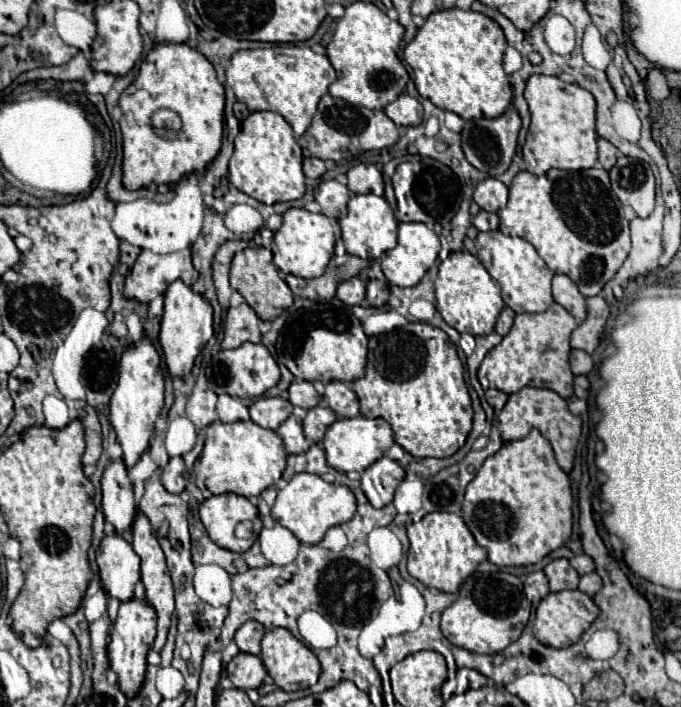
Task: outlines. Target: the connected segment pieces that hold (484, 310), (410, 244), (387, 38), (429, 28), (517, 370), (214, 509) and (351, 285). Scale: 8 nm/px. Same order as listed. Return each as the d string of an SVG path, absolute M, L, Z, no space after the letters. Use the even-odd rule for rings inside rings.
M468 250L452 252L439 264L434 290L436 290L436 308L440 310L448 326L456 328L460 334L472 336L484 336L494 332L494 324L504 308L500 286L490 278L486 268Z
M400 224L398 226L398 246L394 250L388 250L380 256L380 266L384 276L394 286L416 286L420 278L434 266L440 252L440 240L434 230L430 230L426 224Z
M372 2L350 4L336 24L332 42L326 46L328 58L338 74L338 80L330 84L330 94L370 110L382 110L386 104L396 100L408 82L408 72L398 58L402 36L404 26L390 20Z
M458 8L434 12L426 18L426 24L418 30L414 40L404 48L404 60L414 70L414 84L422 98L428 98L442 110L450 110L464 120L498 118L512 104L512 86L502 70L502 56L506 50L506 38L502 28L480 12L464 12Z
M552 304L542 314L518 314L514 318L512 330L486 354L478 370L479 382L484 389L502 390L506 394L520 392L524 386L548 388L568 400L574 396L574 374L570 370L568 356L570 336L576 328L576 318L570 316L560 304Z
M220 494L208 498L200 506L200 520L212 542L232 552L246 552L262 528L258 508L248 498L238 494ZM242 520L252 522L250 538L238 538L234 532Z
M358 276L356 278L350 278L350 280L344 280L338 290L336 290L336 296L348 304L348 306L354 306L354 304L362 304L364 296L366 296L366 282L360 280Z

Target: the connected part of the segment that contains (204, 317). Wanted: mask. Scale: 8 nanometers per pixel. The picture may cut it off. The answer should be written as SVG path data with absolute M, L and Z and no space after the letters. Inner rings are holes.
M180 280L170 284L170 288L164 294L164 316L158 334L170 376L186 378L194 366L196 354L200 354L200 348L204 348L213 336L213 309L210 308L210 304L200 294L194 294Z

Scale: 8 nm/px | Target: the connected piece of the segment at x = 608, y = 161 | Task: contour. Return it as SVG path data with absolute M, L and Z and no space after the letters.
M598 138L598 162L600 162L600 166L604 170L612 170L618 156L620 156L620 152L618 152L618 148L614 144L610 144L608 140Z

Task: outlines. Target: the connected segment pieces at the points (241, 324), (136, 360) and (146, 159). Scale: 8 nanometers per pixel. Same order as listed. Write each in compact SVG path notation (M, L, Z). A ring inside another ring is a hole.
M244 302L238 308L230 308L224 322L224 340L222 348L238 348L244 342L258 344L260 330L258 330L258 316L256 312Z
M144 336L136 346L130 346L122 354L120 378L118 378L118 386L112 394L110 414L108 414L116 440L120 442L120 448L124 452L124 464L128 470L146 452L148 442L154 434L154 422L160 416L162 406L164 406L164 378L162 378L162 370L160 370L160 356L154 350L152 342Z
M156 44L118 104L122 108L122 184L126 190L140 190L150 184L176 186L184 176L204 174L216 160L224 130L224 86L218 82L214 66L196 48ZM160 108L170 108L182 118L182 130L174 140L156 136L150 126L150 116Z

